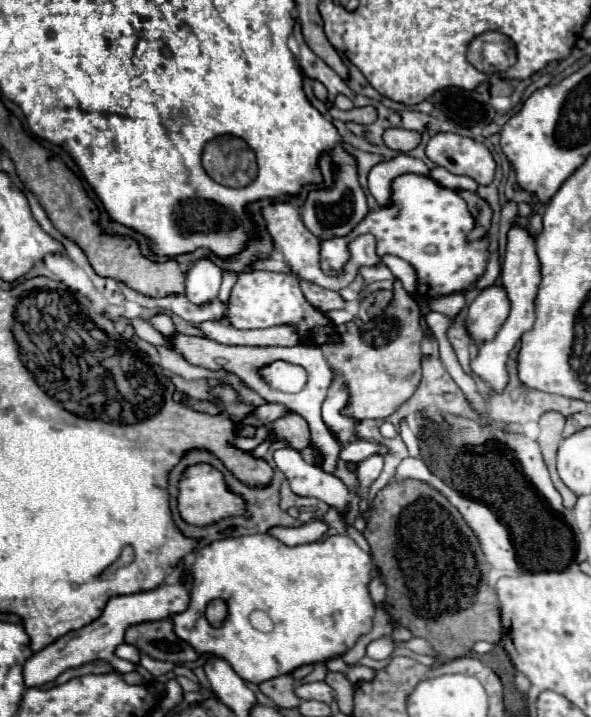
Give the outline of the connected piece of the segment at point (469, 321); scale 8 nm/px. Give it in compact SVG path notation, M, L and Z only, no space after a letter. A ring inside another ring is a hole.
M486 288L480 292L480 296L470 304L468 316L466 316L466 330L468 336L476 346L482 346L482 342L490 342L494 334L502 328L502 322L506 322L510 312L508 296L502 288Z

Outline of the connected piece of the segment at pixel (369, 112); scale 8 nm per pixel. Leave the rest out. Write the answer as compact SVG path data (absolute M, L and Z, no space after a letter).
M362 106L362 108L352 108L348 112L342 112L338 108L330 108L328 114L336 120L342 122L358 122L358 124L368 124L376 120L376 108L374 106Z

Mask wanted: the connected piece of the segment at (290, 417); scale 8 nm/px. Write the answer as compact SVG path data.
M292 412L286 414L286 418L280 418L280 430L296 444L296 442L308 442L308 422Z

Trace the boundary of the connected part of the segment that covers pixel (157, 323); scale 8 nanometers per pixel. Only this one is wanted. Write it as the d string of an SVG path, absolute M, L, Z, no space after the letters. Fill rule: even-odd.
M156 312L152 318L150 318L150 324L156 328L156 330L160 330L162 334L172 334L174 332L174 322L172 322L172 318L166 314L166 312Z

